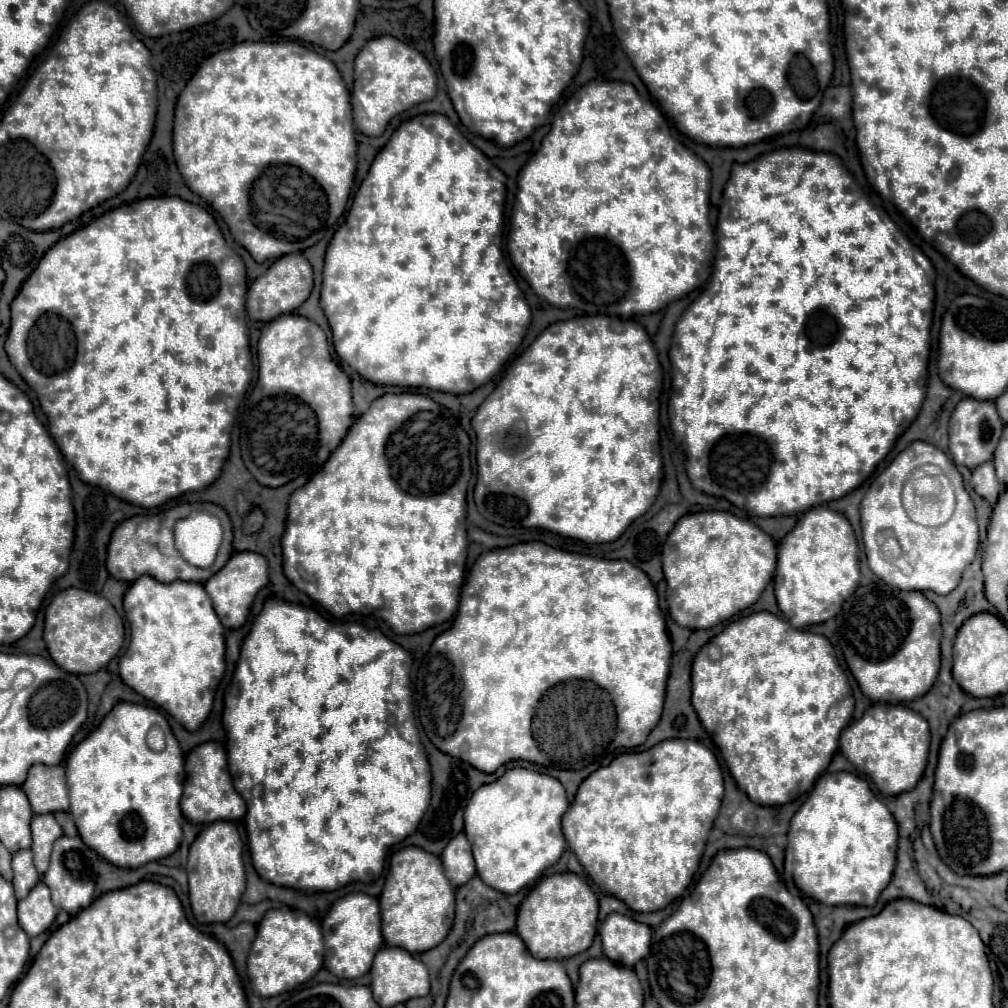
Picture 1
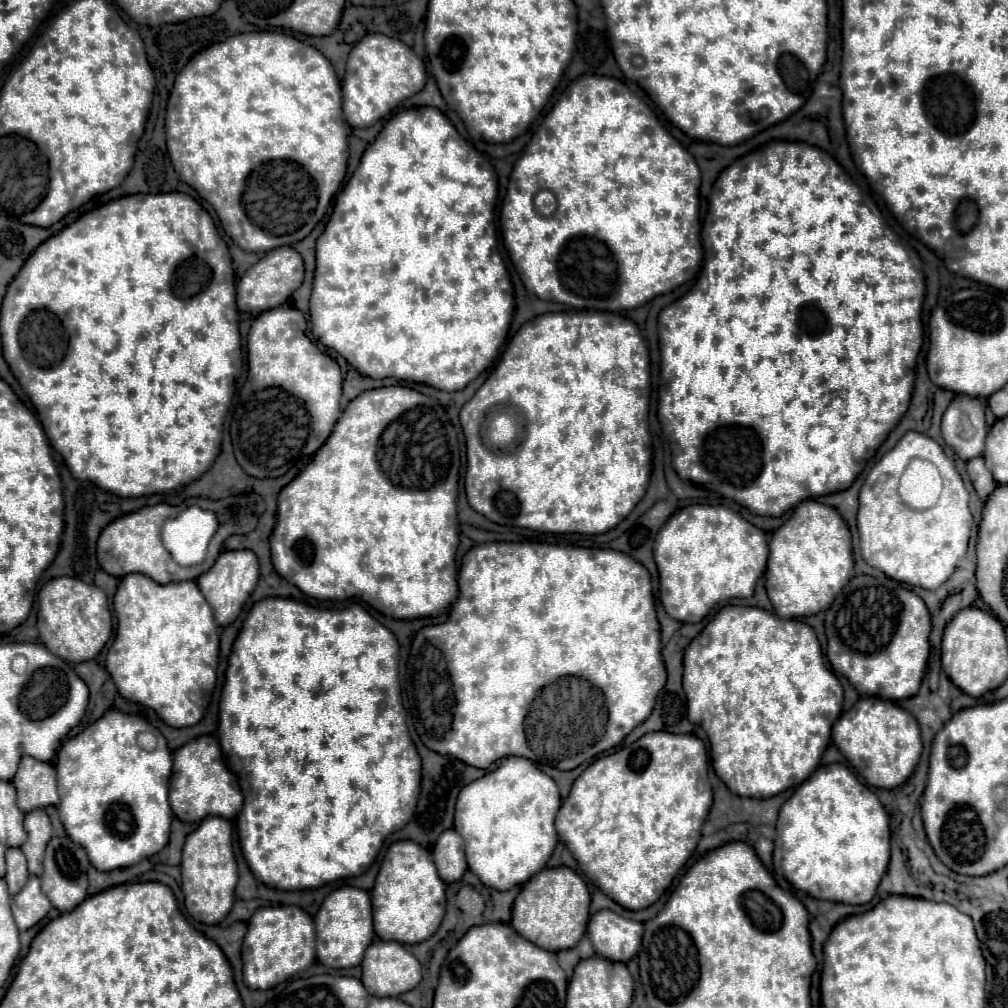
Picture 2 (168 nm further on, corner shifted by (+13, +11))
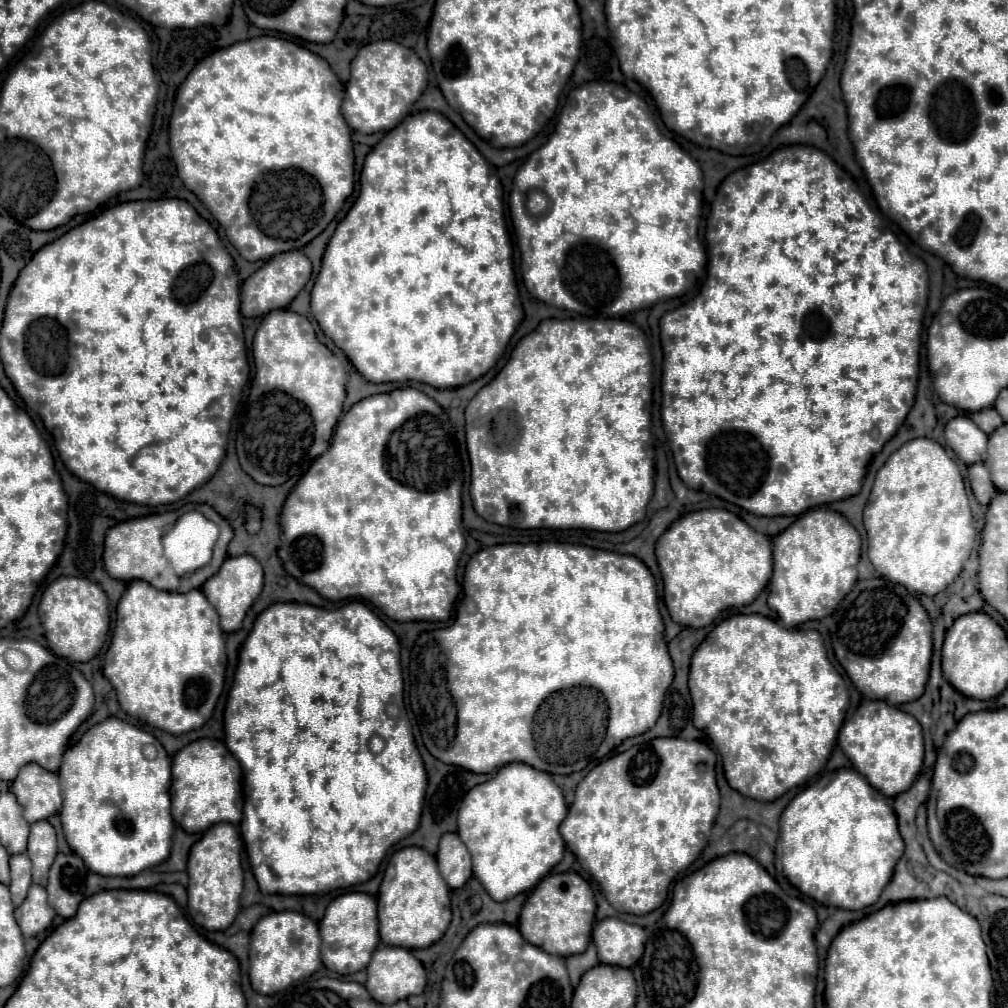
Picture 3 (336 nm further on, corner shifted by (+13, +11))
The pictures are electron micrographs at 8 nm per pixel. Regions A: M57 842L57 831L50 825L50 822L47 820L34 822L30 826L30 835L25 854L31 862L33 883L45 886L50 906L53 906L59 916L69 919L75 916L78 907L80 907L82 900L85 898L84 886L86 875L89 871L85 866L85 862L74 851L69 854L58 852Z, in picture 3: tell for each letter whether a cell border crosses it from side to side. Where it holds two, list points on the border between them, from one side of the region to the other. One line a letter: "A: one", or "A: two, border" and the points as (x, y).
A: two, border (57, 851), (50, 863), (45, 886)

